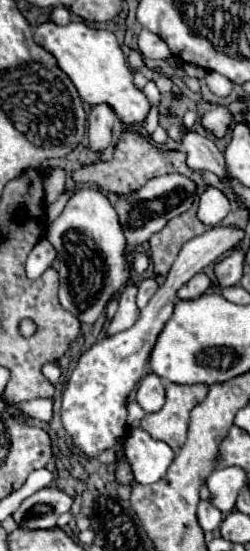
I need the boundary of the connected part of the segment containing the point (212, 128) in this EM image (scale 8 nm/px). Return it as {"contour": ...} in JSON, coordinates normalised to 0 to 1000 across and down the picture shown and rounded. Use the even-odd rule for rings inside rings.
{"contour":[[[864,191],[800,212],[800,227],[856,249],[896,249],[912,234],[936,227],[936,209],[904,191]]]}

